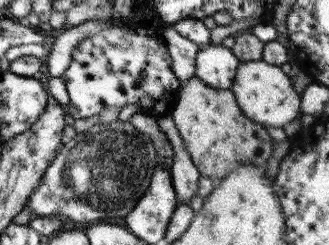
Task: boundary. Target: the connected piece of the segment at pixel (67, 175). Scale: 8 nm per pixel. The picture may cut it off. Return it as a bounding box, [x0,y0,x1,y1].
[25,120,156,222]

